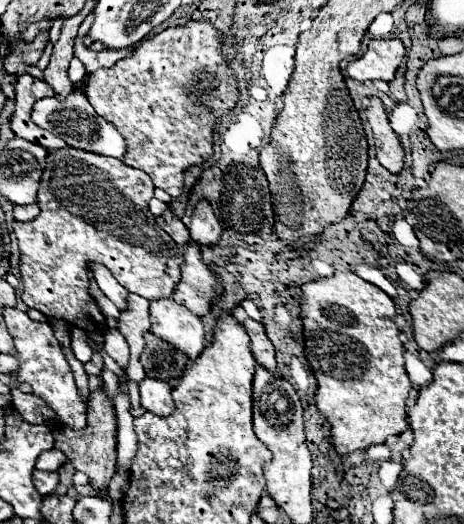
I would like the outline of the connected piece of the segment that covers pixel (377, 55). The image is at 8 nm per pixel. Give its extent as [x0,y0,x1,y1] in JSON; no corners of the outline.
[346,40,406,82]

